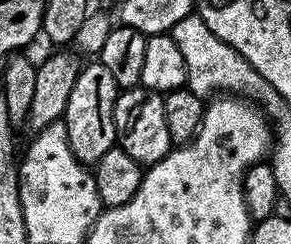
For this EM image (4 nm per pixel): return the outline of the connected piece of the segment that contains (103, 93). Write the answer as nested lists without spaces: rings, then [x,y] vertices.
[[[99,61],[82,66],[79,77],[75,81],[75,89],[71,89],[71,97],[67,101],[67,109],[63,116],[63,122],[67,129],[67,141],[71,145],[71,153],[80,163],[92,165],[97,162],[107,149],[111,149],[117,142],[115,133],[115,101],[119,94],[119,88],[115,77]]]

